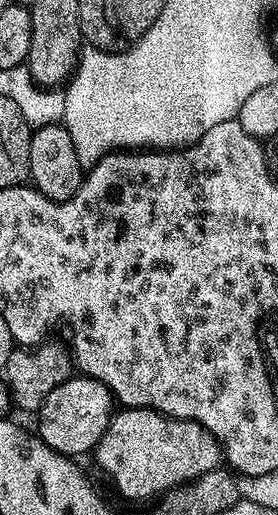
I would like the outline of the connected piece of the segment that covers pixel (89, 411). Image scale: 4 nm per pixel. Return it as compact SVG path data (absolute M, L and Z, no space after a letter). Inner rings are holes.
M82 374L72 375L70 380L61 382L50 392L49 398L39 407L37 435L50 448L63 456L80 458L92 451L99 439L105 434L113 415L113 397L111 391L100 382Z

